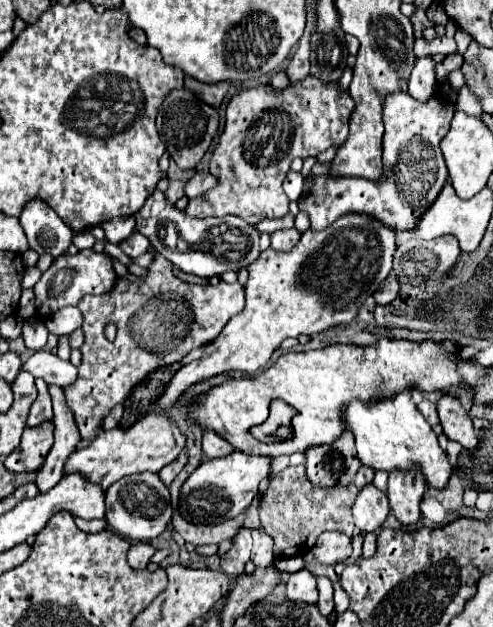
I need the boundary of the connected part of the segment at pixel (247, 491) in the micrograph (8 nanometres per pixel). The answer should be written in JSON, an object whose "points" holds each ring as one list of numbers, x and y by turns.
{"points":[[233,452,225,458,215,458,203,462,181,486,179,496,179,512,191,524,221,524,225,520,235,518,245,508,249,508,251,500,259,492,261,480,271,470,271,458,247,458,243,452]]}

